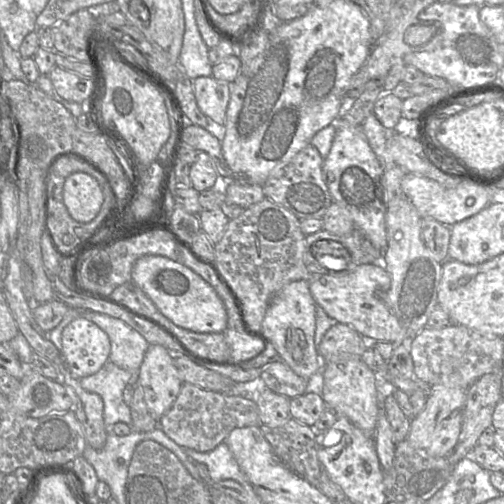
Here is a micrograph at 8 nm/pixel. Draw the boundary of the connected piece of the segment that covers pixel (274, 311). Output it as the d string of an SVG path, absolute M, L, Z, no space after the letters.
M306 280L290 282L271 299L260 333L271 344L280 360L283 360L297 375L308 380L322 369L323 362L314 343L316 327L316 302Z

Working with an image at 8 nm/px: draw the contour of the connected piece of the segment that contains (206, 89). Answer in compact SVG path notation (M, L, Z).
M213 76L195 78L192 83L200 110L216 123L224 125L230 98L230 83Z

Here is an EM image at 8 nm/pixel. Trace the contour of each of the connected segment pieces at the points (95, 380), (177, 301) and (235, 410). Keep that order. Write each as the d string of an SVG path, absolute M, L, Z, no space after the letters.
M108 361L97 373L79 379L88 392L98 394L104 403L103 418L107 427L123 422L133 425L129 406L123 400L123 391L137 381L137 373L131 373Z
M146 255L139 258L131 273L131 281L175 325L196 333L223 333L227 312L214 288L190 268L164 256Z
M184 383L172 407L158 420L158 427L175 443L198 452L209 452L223 443L232 430L260 427L259 410L253 398L207 391Z

